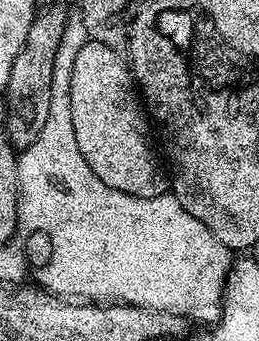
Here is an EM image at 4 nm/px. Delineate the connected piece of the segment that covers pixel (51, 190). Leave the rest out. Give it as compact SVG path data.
M69 16L66 27L62 31L62 43L58 43L58 55L54 55L54 75L50 79L50 112L48 118L46 118L42 131L38 134L38 139L34 139L34 143L30 147L22 150L16 163L18 191L20 192L16 221L25 221L33 228L34 233L50 235L50 243L54 243L54 255L52 256L50 269L51 272L56 272L56 277L48 277L45 281L42 281L43 288L56 294L57 297L75 299L80 303L123 303L125 305L136 305L139 309L162 309L170 313L176 313L179 317L185 319L193 317L196 321L215 323L220 319L222 302L226 297L228 275L232 272L234 264L233 250L227 249L222 243L222 239L218 239L218 235L214 235L214 231L210 231L210 227L206 227L206 223L198 223L198 219L194 219L194 215L190 215L190 211L186 211L186 207L182 207L182 203L178 203L178 199L171 192L165 191L158 197L150 198L135 197L134 195L126 195L122 191L114 191L110 187L106 187L106 183L102 183L102 179L98 179L98 175L94 175L94 171L90 171L90 163L86 163L82 151L78 151L78 139L74 139L74 119L70 115L70 75L78 51L82 51L82 47L88 40L90 38L80 16Z

